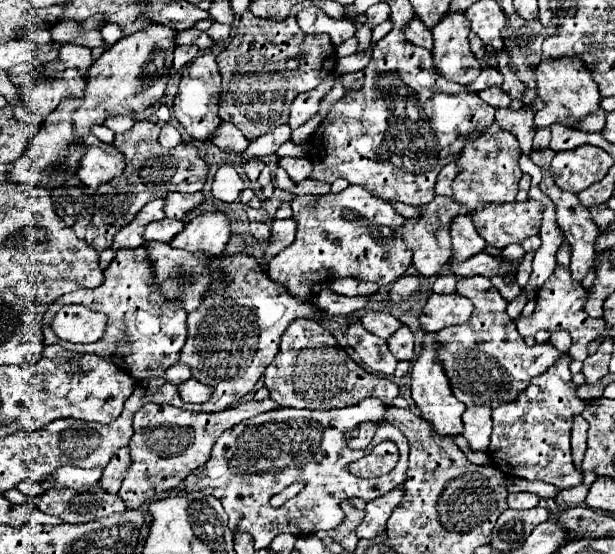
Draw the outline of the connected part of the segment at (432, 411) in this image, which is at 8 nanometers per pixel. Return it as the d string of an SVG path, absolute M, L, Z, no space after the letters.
M427 334L423 336L423 348L421 348L421 354L417 358L417 362L413 364L413 370L411 370L411 396L413 396L413 402L417 404L417 408L421 410L421 416L431 422L431 426L435 428L435 432L439 434L445 434L445 436L455 436L455 434L461 434L463 432L463 422L461 422L461 414L465 412L465 404L459 402L453 392L451 392L451 386L449 386L449 380L443 372L443 364L437 362L437 356L439 356L439 342L435 340L435 334Z

